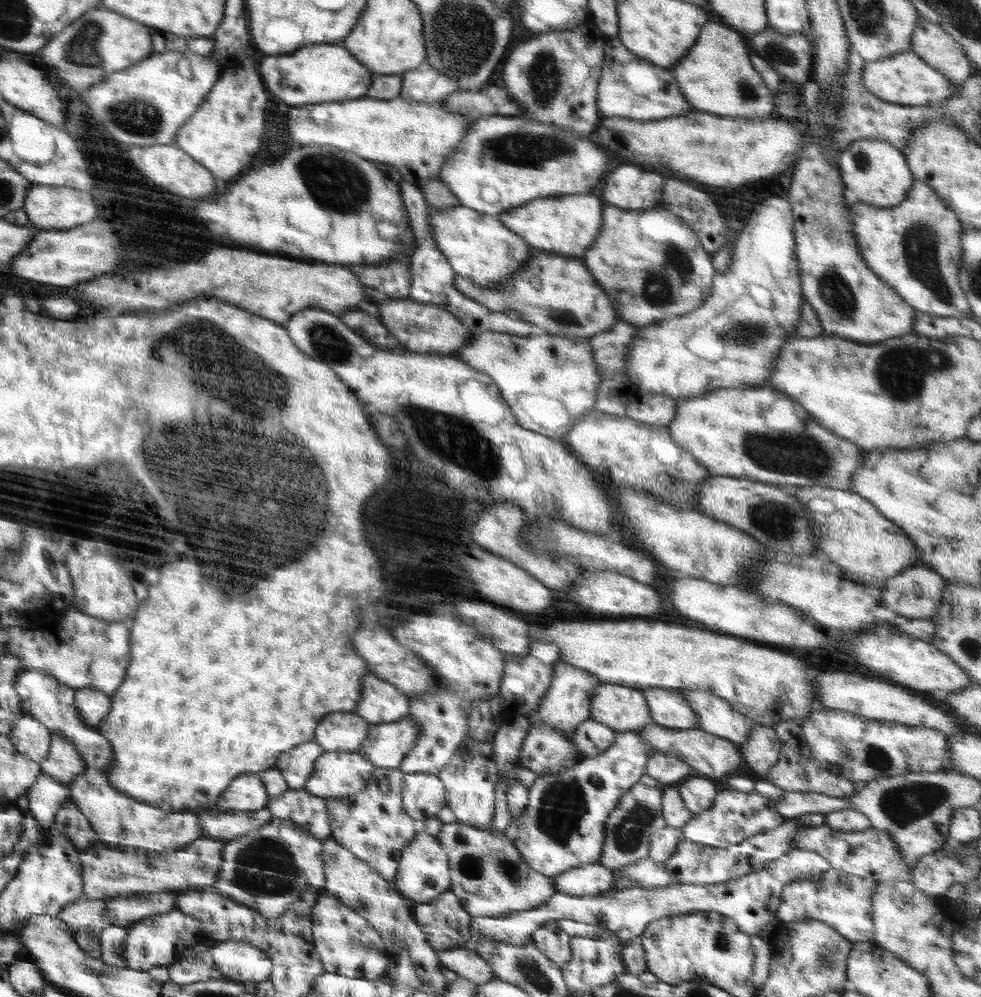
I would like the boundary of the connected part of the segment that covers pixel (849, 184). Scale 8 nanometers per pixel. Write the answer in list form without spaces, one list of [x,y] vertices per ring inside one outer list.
[[[858,139],[839,154],[842,181],[848,190],[858,195],[858,200],[873,207],[890,208],[900,204],[914,184],[912,171],[901,149],[878,139]]]

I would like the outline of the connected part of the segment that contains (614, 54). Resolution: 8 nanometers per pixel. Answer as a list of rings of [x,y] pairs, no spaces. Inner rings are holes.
[[[607,38],[604,45],[604,64],[600,72],[600,81],[597,88],[598,110],[603,117],[618,116],[634,120],[650,122],[650,120],[666,120],[670,116],[688,116],[700,111],[688,103],[680,91],[672,70],[664,70],[649,60],[642,59],[630,52],[620,42],[620,38]]]

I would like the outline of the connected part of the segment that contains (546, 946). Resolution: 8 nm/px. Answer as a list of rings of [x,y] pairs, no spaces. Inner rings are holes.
[[[556,921],[542,924],[533,932],[533,943],[544,953],[553,963],[560,968],[572,960],[572,949],[570,949],[571,936],[566,934]]]

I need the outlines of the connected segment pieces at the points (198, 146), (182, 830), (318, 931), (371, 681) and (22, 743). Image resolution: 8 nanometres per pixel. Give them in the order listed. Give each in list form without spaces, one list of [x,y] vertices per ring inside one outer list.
[[[250,60],[227,68],[174,140],[180,149],[224,182],[241,173],[254,160],[263,143],[271,97],[256,68]]]
[[[86,768],[69,785],[71,801],[87,816],[99,844],[111,848],[134,848],[149,852],[175,851],[201,839],[200,820],[190,812],[166,813],[154,805],[126,796],[111,786],[99,769]]]
[[[333,896],[318,898],[312,908],[312,934],[314,948],[326,972],[353,979],[380,979],[387,972],[387,950],[379,932],[368,925],[358,912],[344,906]]]
[[[366,674],[362,680],[362,696],[354,712],[372,725],[393,723],[408,715],[410,698],[393,684]]]
[[[22,710],[22,716],[14,720],[12,730],[6,734],[15,743],[15,748],[23,753],[24,756],[31,758],[33,761],[39,761],[41,764],[51,750],[51,731],[40,720],[36,720],[30,713]]]

